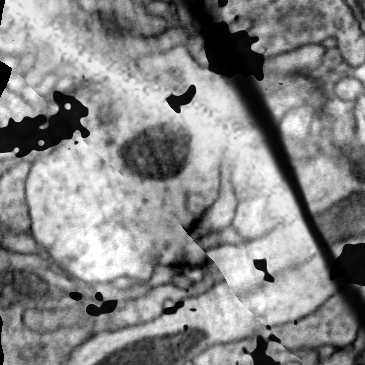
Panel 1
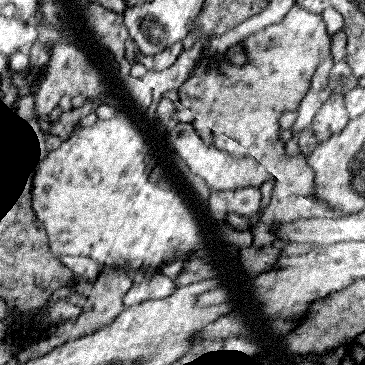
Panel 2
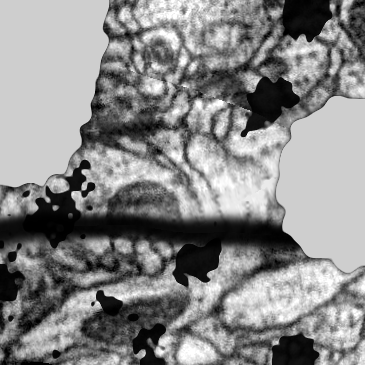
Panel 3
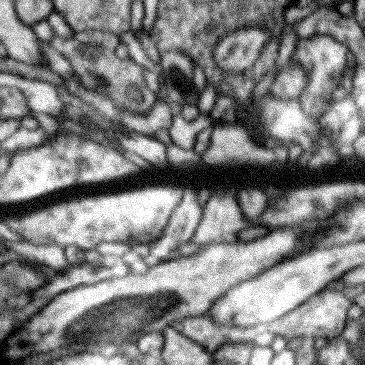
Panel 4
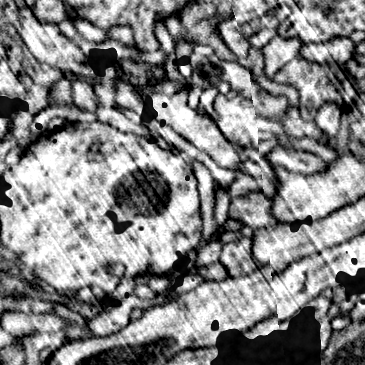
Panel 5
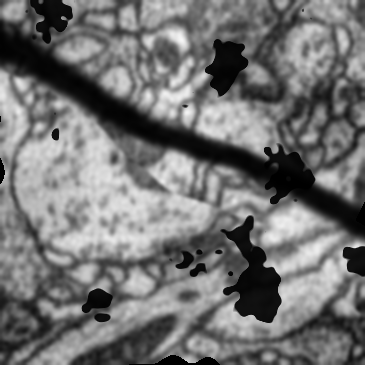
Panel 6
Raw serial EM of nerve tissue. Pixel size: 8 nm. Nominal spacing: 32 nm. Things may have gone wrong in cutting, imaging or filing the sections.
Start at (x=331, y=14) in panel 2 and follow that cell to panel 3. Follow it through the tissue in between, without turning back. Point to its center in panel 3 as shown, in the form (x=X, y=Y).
(x=336, y=59)

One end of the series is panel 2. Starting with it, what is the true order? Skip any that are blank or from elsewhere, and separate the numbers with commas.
2, 6, 3, 4, 1, 5

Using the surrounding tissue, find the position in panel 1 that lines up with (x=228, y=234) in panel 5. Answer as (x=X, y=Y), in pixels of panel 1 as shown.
(x=243, y=192)

